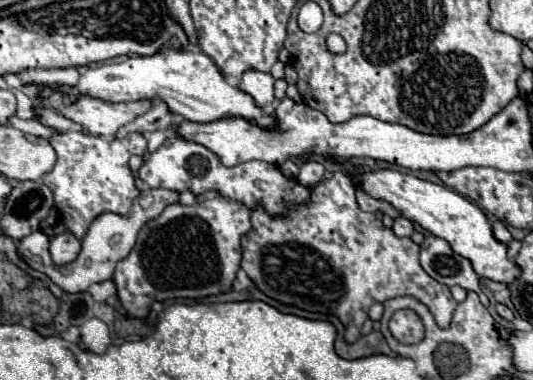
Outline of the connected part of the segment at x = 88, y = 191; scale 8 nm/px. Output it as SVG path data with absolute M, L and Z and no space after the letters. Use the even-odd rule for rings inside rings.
M65 132L53 136L51 146L57 152L57 164L49 174L43 176L43 182L53 190L55 206L41 222L41 230L49 238L65 230L73 232L77 238L83 238L91 222L101 214L129 214L133 200L141 194L135 186L129 158L141 156L147 150L147 140L139 132L127 134L123 140L109 140L83 132Z

